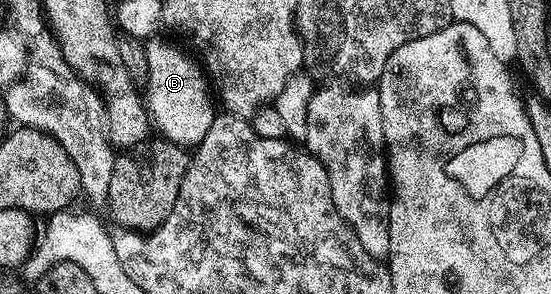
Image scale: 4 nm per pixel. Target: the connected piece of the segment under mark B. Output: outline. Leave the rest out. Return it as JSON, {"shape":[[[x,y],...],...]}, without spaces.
{"shape":[[[153,36],[145,41],[146,88],[144,96],[151,121],[156,124],[167,141],[192,148],[200,144],[210,130],[216,115],[212,104],[210,82],[201,68],[178,47]]]}

